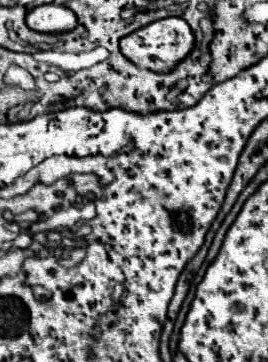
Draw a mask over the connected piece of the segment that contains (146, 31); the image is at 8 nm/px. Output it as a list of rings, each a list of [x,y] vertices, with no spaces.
[[[168,16],[162,20],[150,22],[120,40],[120,52],[128,60],[132,60],[134,64],[138,64],[142,68],[150,68],[154,72],[166,72],[170,66],[174,66],[174,62],[184,60],[192,48],[194,48],[194,34],[192,34],[188,22],[182,18],[176,18],[176,16]]]

